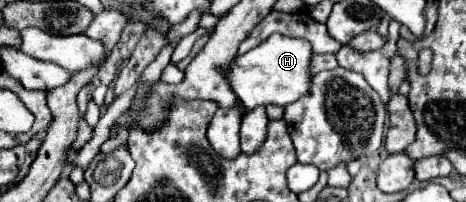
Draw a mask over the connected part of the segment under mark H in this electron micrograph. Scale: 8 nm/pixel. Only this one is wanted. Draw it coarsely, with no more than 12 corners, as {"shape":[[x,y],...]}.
{"shape":[[271,35],[221,73],[247,111],[309,89],[307,41]]}

